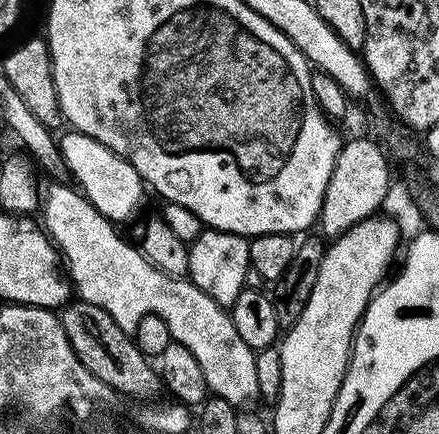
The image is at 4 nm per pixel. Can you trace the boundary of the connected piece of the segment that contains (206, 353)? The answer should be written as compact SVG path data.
M49 183L49 188L45 194L42 202L42 210L44 208L44 220L42 219L42 226L48 234L49 239L52 240L53 245L59 250L61 257L63 258L64 264L67 264L70 272L69 279L71 280L74 290L77 290L79 299L84 302L92 303L102 310L106 310L112 318L114 318L116 324L128 335L133 335L136 331L137 324L145 316L156 316L162 318L166 322L166 326L170 330L173 341L182 346L186 346L186 350L190 350L190 354L194 354L194 358L198 361L198 366L202 366L202 375L206 377L206 386L208 387L209 393L215 399L225 400L231 404L237 406L243 406L247 400L257 399L260 396L260 387L258 386L258 373L255 370L254 362L256 361L256 352L250 346L242 340L238 330L235 329L235 322L232 320L231 315L224 309L224 307L218 302L214 302L214 298L210 298L210 294L206 294L202 290L198 290L198 286L186 279L185 277L171 276L164 271L159 271L146 255L143 254L141 249L130 243L126 242L115 230L115 225L101 216L100 212L96 207L88 200L88 197L84 195L79 189L76 189L73 185L67 183Z

